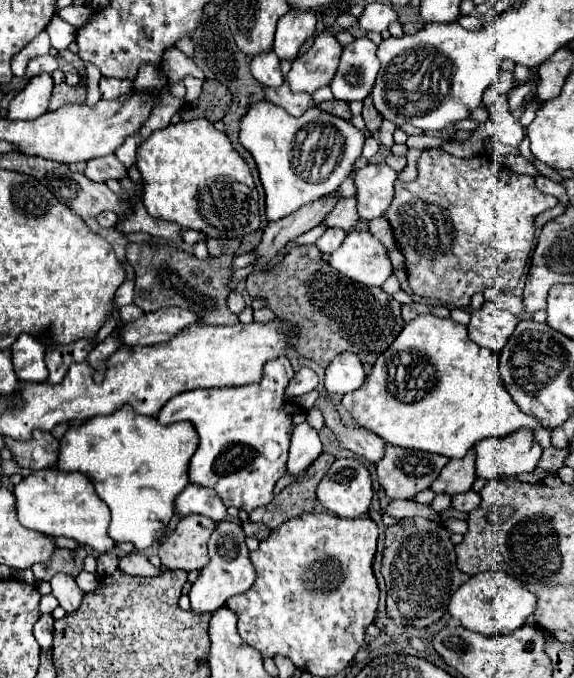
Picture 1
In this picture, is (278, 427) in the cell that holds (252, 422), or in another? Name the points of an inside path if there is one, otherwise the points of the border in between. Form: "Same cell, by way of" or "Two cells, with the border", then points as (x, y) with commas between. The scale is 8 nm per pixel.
Same cell, by way of (267, 420)

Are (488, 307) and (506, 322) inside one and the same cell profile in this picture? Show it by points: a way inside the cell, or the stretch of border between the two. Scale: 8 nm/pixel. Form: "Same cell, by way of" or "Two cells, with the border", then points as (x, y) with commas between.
Same cell, by way of (484, 314), (487, 319)

